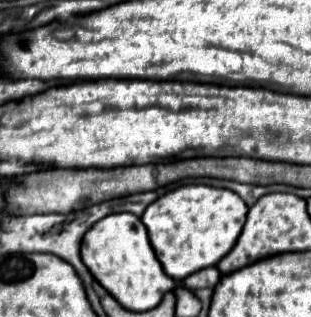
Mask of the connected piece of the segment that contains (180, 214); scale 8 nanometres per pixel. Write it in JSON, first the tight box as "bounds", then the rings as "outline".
{"bounds":[141,185,245,281],"outline":[[[183,185],[153,201],[141,215],[141,221],[147,227],[151,247],[165,273],[175,281],[183,281],[195,271],[201,271],[209,265],[215,267],[221,257],[233,249],[245,225],[245,215],[245,201],[229,189]]]}

